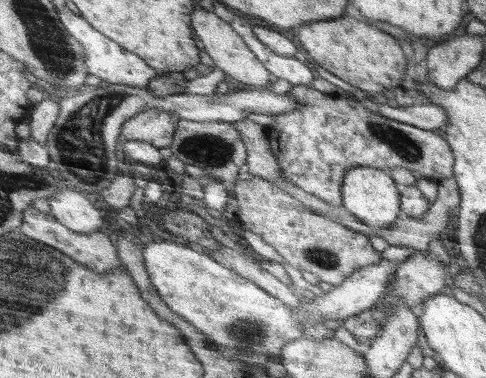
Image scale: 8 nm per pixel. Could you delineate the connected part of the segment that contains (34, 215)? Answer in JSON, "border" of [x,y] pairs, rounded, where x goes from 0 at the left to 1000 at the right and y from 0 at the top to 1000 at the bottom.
{"border":[[[66,542],[62,556],[49,566],[49,590],[43,603],[45,614],[60,619],[64,630],[103,646],[121,661],[138,669],[138,677],[160,688],[167,698],[179,704],[204,725],[220,725],[235,709],[251,709],[251,685],[243,672],[243,653],[235,648],[235,635],[214,614],[167,616],[146,608],[136,593],[130,593],[109,563],[93,566],[76,556],[72,542]]]}

